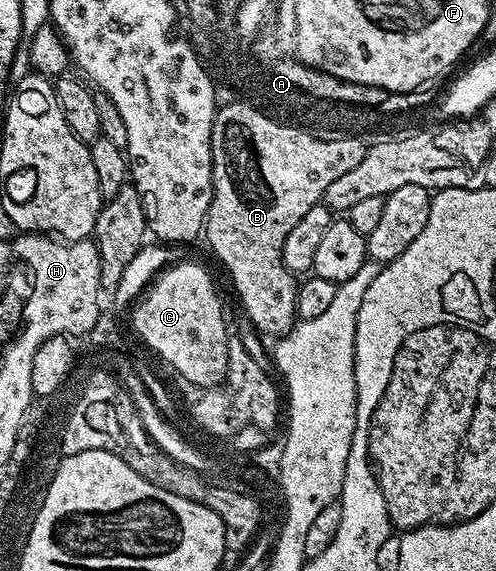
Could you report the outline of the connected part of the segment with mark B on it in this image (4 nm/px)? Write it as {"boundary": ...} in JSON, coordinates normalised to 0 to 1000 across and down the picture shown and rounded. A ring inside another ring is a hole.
{"boundary":[[[462,179],[442,186],[440,196],[440,217],[431,229],[433,292],[427,296],[431,336],[415,375],[411,419],[423,424],[433,450],[456,466],[506,569],[536,587],[567,590],[595,569],[603,497],[597,483],[569,461],[573,415],[589,408],[597,387],[605,387],[621,366],[651,354],[661,324],[669,324],[677,310],[726,289],[730,261],[716,249],[635,249],[597,229],[552,221],[552,215],[538,214],[502,189],[472,187]]]}

